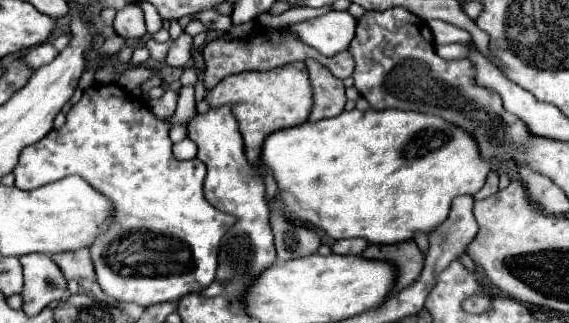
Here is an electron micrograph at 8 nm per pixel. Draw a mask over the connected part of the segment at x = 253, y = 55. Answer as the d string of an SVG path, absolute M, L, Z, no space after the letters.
M260 23L256 25L256 29L252 29L250 35L246 35L242 39L230 41L230 39L218 37L218 39L206 43L202 55L206 61L206 71L204 71L204 87L206 89L214 89L228 75L236 75L236 73L244 73L244 71L270 71L270 69L282 67L286 63L306 61L306 59L316 59L320 65L324 65L338 79L346 79L354 71L354 59L352 59L350 51L342 51L340 55L334 55L334 57L324 57L316 49L302 43L298 39L298 35L294 35L294 31L290 31L286 27L272 29L272 27L264 27Z

